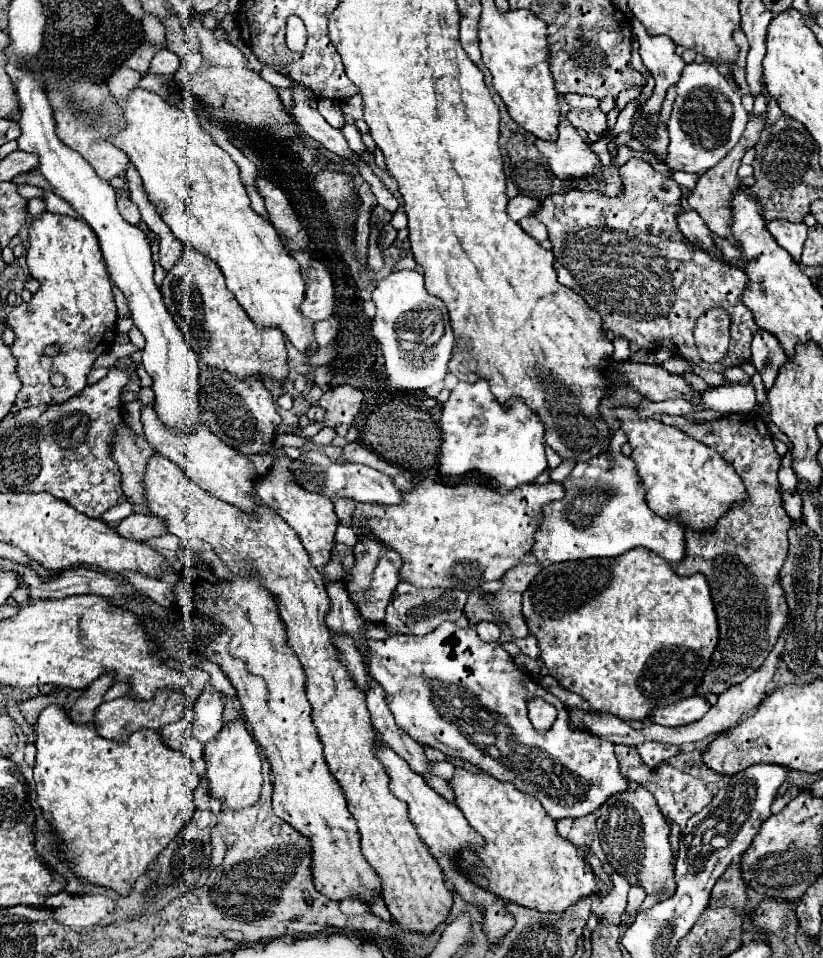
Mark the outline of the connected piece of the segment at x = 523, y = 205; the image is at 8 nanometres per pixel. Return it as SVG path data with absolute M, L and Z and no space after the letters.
M518 195L518 197L514 197L514 199L508 201L506 211L508 211L510 219L518 223L520 219L524 219L528 215L534 215L538 211L538 207L540 207L540 203L536 199L528 199L524 195Z

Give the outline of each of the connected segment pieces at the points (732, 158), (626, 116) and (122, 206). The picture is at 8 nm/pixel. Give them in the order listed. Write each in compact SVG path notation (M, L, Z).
M750 115L750 121L748 121L748 125L746 125L746 129L744 129L744 133L742 133L738 145L736 145L714 169L708 169L706 173L700 175L694 193L688 197L688 205L704 219L704 223L708 225L708 229L710 229L714 235L718 235L718 237L728 239L732 245L736 245L736 239L734 239L734 235L732 235L732 231L730 231L730 225L732 225L732 197L734 197L736 189L740 187L740 177L738 177L740 159L742 159L742 155L744 155L748 149L752 149L752 147L756 145L756 141L758 141L758 137L760 137L760 129L764 127L764 123L766 123L766 121L764 121L762 117Z
M634 99L626 105L618 116L617 123L611 130L611 137L618 137L622 132L630 132L632 129L632 117L634 116L635 109L638 104L643 105L645 102L640 102L638 99Z
M118 195L118 211L120 211L120 215L122 215L130 225L138 225L138 223L140 223L138 207L136 207L126 195Z

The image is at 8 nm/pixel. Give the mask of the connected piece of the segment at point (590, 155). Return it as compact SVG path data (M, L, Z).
M570 121L558 125L558 141L536 141L540 153L548 159L552 171L560 179L588 179L596 177L600 169L598 155L590 149L586 139L572 127Z

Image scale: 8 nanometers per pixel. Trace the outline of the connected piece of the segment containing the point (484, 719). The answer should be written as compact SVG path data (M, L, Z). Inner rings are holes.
M444 623L424 637L390 635L382 641L368 641L364 663L368 665L368 675L384 689L386 703L396 723L402 725L412 739L420 745L434 747L444 755L468 761L498 781L514 783L516 789L536 797L554 821L584 817L596 811L608 797L630 789L628 779L620 775L614 743L584 731L572 731L568 725L568 711L560 699L538 687L528 673L520 671L500 643L484 643L476 629ZM536 697L548 701L558 711L554 725L546 733L538 733L528 719L526 703Z

